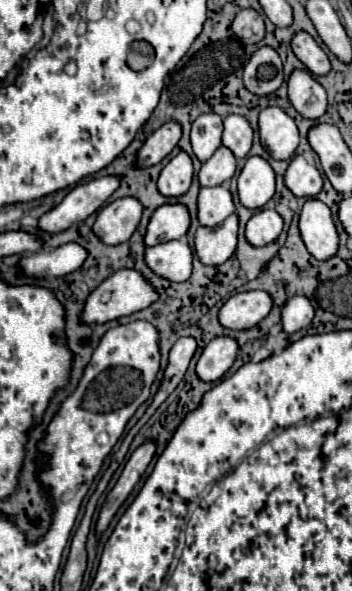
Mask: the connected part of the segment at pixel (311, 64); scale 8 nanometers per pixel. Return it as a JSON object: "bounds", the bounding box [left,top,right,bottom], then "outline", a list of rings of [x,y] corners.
{"bounds":[290,31,330,75],"outline":[[[298,31],[292,37],[290,47],[292,47],[294,55],[306,65],[306,69],[310,73],[314,73],[314,75],[326,75],[330,71],[328,55],[322,51],[322,47],[306,31]]]}

